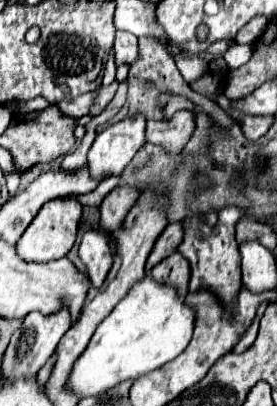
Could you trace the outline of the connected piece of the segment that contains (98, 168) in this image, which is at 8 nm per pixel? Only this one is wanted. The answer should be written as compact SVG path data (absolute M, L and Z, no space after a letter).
M125 117L119 123L107 125L97 133L89 153L87 167L95 181L121 175L127 163L145 143L145 117Z

